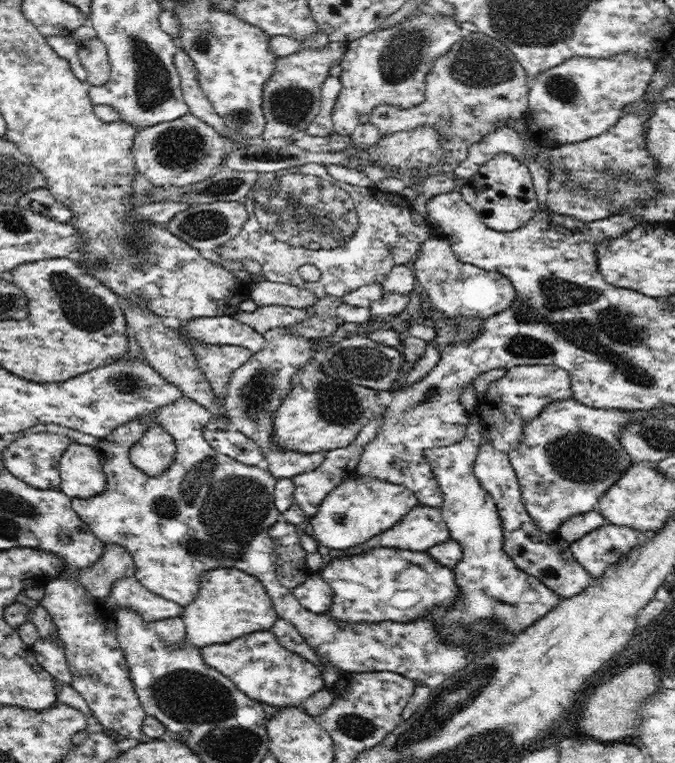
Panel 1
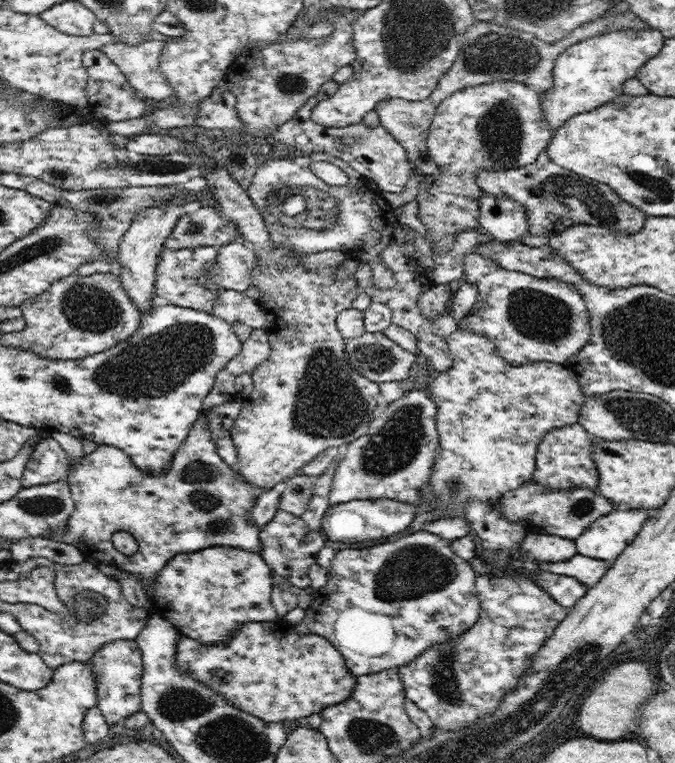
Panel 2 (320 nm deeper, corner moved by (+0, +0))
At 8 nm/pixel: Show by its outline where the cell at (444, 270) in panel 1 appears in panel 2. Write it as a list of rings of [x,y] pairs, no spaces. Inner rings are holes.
[[[476,252],[464,260],[466,282],[476,285],[476,302],[458,322],[458,329],[472,329],[494,342],[496,351],[514,366],[536,361],[566,364],[590,340],[588,309],[580,291],[558,279],[541,279],[509,271]]]

